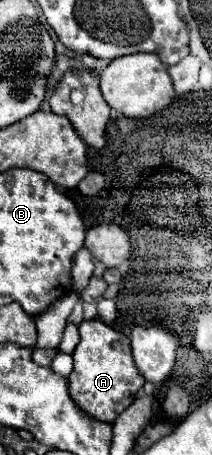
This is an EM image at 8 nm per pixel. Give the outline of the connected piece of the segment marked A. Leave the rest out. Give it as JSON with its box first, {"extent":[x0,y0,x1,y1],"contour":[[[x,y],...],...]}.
{"extent":[70,320,144,422],"contour":[[[84,320],[80,324],[80,344],[74,350],[74,370],[70,372],[70,394],[72,400],[88,414],[96,416],[100,422],[114,422],[120,412],[124,412],[136,392],[144,386],[144,378],[134,366],[130,340],[126,334],[106,326],[102,320]]]}

